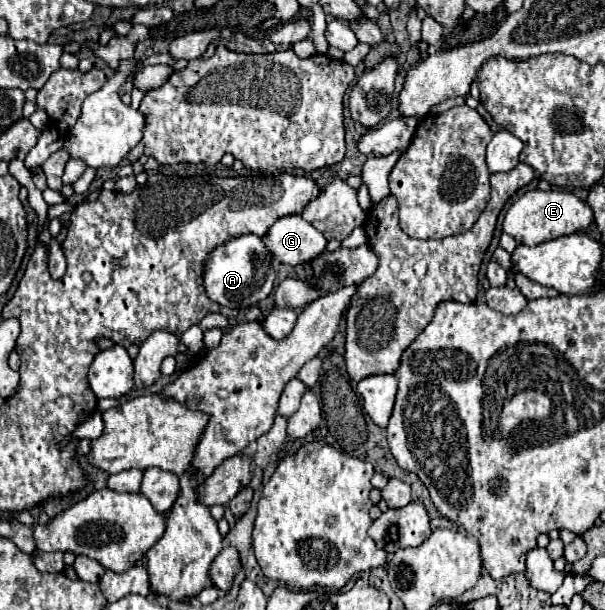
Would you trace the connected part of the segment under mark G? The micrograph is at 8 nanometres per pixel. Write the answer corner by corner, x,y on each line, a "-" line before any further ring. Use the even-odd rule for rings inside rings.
301,215
277,219
265,237
265,247
279,263
301,265
325,249
327,239

